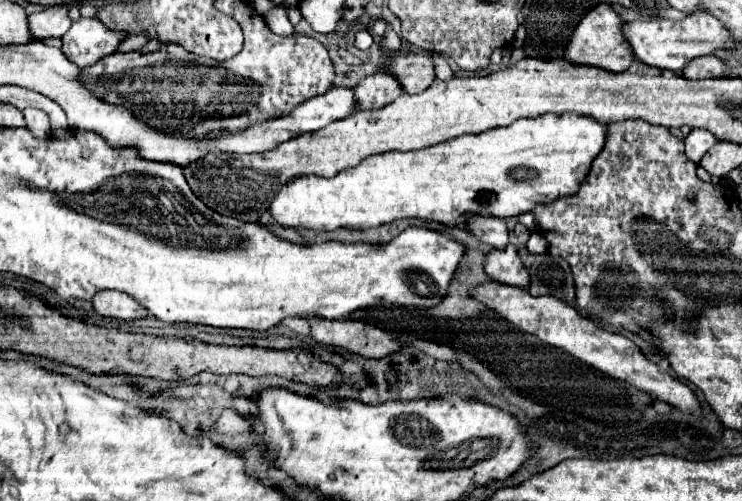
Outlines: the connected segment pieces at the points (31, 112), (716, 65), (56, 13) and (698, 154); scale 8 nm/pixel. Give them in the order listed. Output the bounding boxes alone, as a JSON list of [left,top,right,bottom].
[[24,108,52,138],[680,56,726,80],[28,6,72,40],[684,130,716,162]]

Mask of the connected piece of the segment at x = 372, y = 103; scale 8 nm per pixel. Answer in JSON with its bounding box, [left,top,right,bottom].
[354,70,402,110]

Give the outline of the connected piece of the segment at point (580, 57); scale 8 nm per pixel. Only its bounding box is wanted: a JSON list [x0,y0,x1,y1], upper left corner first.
[564,4,632,72]

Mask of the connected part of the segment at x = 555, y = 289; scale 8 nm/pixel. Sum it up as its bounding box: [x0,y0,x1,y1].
[520,250,574,302]

